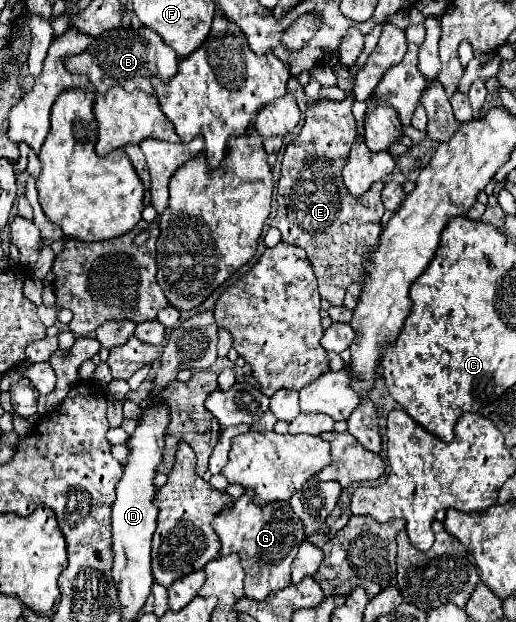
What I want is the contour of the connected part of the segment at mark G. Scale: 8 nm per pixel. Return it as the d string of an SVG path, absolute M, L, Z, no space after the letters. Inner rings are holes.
M247 489L231 509L225 509L219 517L215 517L211 525L221 541L219 557L237 553L241 559L241 565L245 569L245 589L247 599L263 601L267 595L285 589L289 585L291 573L289 565L295 559L303 537L303 523L293 513L289 501L275 501L275 505L255 505L253 493Z

